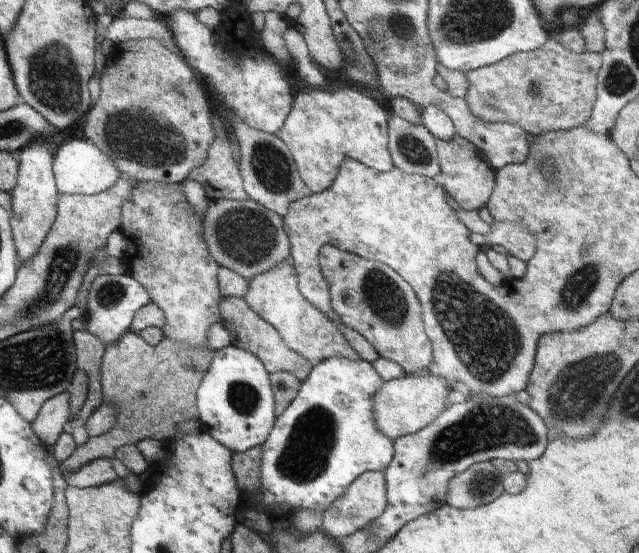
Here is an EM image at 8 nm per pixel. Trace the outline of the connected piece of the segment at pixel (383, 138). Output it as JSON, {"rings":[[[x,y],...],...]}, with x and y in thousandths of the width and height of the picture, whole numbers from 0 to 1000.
{"rings":[[[535,157],[529,166],[473,159],[463,170],[444,228],[429,239],[441,253],[465,298],[473,329],[488,349],[510,345],[529,318],[532,297],[548,286],[590,311],[618,307],[607,275],[610,201],[563,163]]]}

